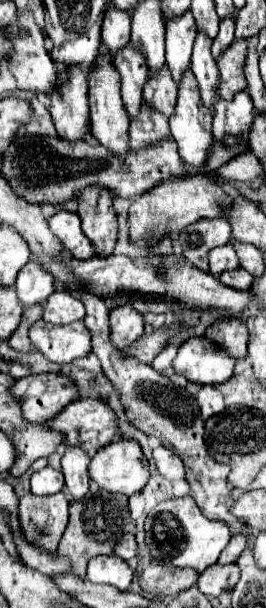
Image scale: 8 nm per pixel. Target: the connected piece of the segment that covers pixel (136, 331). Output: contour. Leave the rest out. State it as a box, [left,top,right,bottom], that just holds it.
[111,307,145,349]

